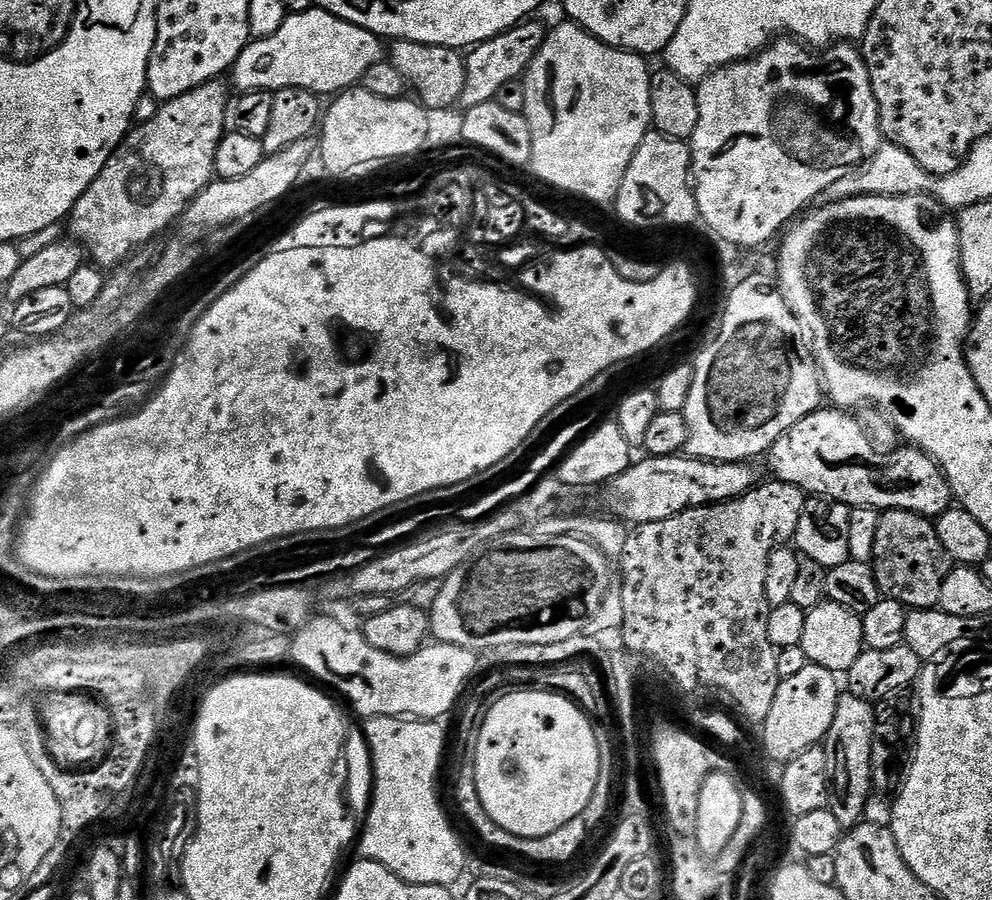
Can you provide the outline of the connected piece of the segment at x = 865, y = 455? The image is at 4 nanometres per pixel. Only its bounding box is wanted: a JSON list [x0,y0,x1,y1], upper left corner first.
[766,406,954,518]

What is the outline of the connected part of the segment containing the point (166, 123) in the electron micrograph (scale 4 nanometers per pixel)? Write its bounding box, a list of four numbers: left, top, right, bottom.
[66,78,229,270]

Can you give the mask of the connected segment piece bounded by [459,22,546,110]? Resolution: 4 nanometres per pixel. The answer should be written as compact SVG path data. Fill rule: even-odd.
M532 23L517 24L515 28L511 28L501 36L495 36L476 45L464 56L466 84L462 86L460 94L459 107L461 109L467 110L474 106L493 103L499 88L506 86L506 82L514 82L523 77L530 62L538 54L546 35L546 28Z

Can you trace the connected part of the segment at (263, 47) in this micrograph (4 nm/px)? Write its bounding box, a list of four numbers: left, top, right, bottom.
[230,6,386,98]

